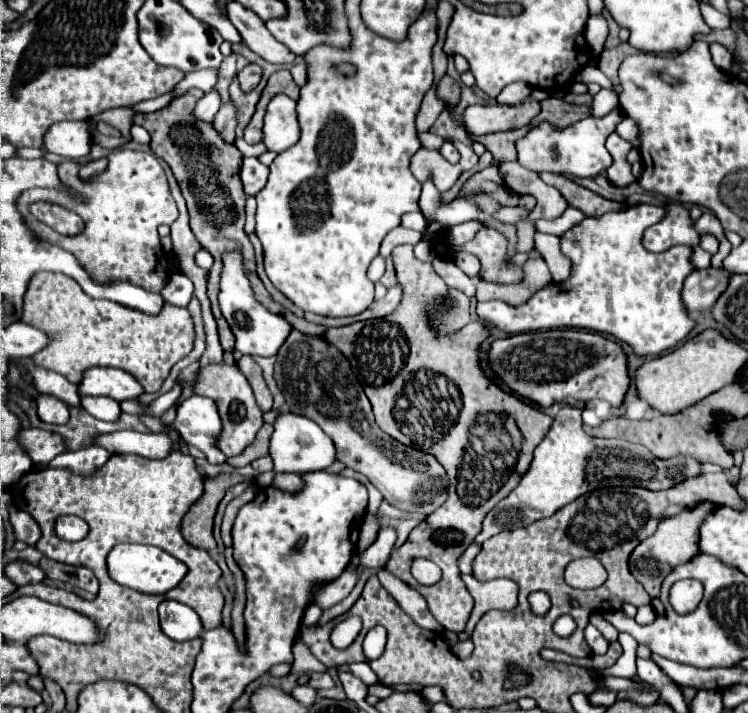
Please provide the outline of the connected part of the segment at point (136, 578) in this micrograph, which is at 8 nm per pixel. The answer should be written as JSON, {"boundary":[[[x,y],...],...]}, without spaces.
{"boundary":[[[117,544],[107,556],[109,562],[109,576],[117,580],[121,586],[145,592],[145,594],[164,594],[184,578],[187,567],[171,554],[163,552],[161,548],[147,546],[147,544]]]}

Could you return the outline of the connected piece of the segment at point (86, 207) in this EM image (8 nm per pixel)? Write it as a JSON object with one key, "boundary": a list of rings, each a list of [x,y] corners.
{"boundary":[[[129,148],[113,150],[107,156],[107,162],[109,162],[107,172],[103,172],[91,182],[83,182],[77,176],[79,162],[65,160],[63,164],[57,166],[57,174],[59,180],[71,190],[71,194],[61,190],[33,188],[21,194],[21,198],[17,200],[17,208],[23,214],[29,228],[41,234],[39,232],[41,224],[35,222],[33,214],[29,212],[29,206],[35,200],[49,200],[53,204],[63,204],[73,212],[77,200],[79,208],[87,214],[83,218],[85,232],[77,236],[63,236],[59,238],[57,244],[67,252],[73,252],[75,258],[99,280],[109,282],[111,278],[121,278],[137,286],[143,286],[145,290],[161,292],[161,288],[165,286],[165,278],[169,276],[169,264],[159,244],[157,226],[161,224],[171,226],[179,216],[175,200],[169,192],[167,176],[157,158],[141,150],[129,150]]]}

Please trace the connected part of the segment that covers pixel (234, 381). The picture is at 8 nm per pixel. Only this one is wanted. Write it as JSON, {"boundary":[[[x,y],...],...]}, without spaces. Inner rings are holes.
{"boundary":[[[209,364],[205,368],[199,368],[193,392],[199,396],[211,398],[217,404],[221,424],[223,424],[221,434],[217,436],[217,448],[225,456],[241,454],[243,448],[255,440],[255,434],[263,426],[263,412],[259,410],[253,390],[247,378],[243,376],[243,372],[237,368],[237,364]]]}

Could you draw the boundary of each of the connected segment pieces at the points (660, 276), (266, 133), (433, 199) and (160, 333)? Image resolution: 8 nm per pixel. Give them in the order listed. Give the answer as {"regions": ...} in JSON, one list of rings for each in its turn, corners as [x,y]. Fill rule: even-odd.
{"regions":[[[[637,204],[623,208],[619,212],[603,214],[601,218],[585,218],[581,224],[571,228],[561,236],[561,250],[563,254],[573,262],[571,278],[565,282],[551,282],[547,288],[539,290],[529,298],[523,306],[509,306],[505,302],[493,300],[493,302],[479,302],[477,314],[487,326],[501,328],[507,334],[521,334],[521,332],[537,332],[537,330],[553,330],[553,328],[581,328],[581,330],[593,330],[603,332],[619,338],[621,342],[627,342],[639,356],[657,356],[665,350],[671,350],[675,344],[679,344],[695,326],[697,322],[691,320],[683,300],[681,300],[681,288],[683,280],[695,270],[691,262],[693,248],[689,246],[673,246],[665,252],[653,254],[647,252],[641,244],[643,232],[647,226],[657,224],[665,218],[665,208],[653,206],[653,204]]],[[[277,94],[269,102],[263,126],[263,144],[267,150],[279,154],[299,140],[301,132],[295,106],[297,102],[285,94]]],[[[431,182],[423,184],[419,208],[421,208],[421,214],[429,222],[441,222],[445,228],[481,218],[481,214],[483,214],[479,210],[479,206],[473,204],[469,198],[457,198],[451,202],[441,200],[441,194],[437,192],[435,186],[431,186]]],[[[37,272],[31,278],[21,320],[51,336],[49,346],[33,356],[37,366],[55,370],[73,384],[83,378],[85,366],[113,366],[135,376],[145,392],[161,388],[171,366],[191,352],[195,338],[187,308],[165,302],[159,314],[141,314],[117,302],[85,296],[73,278],[59,272]]]]}

